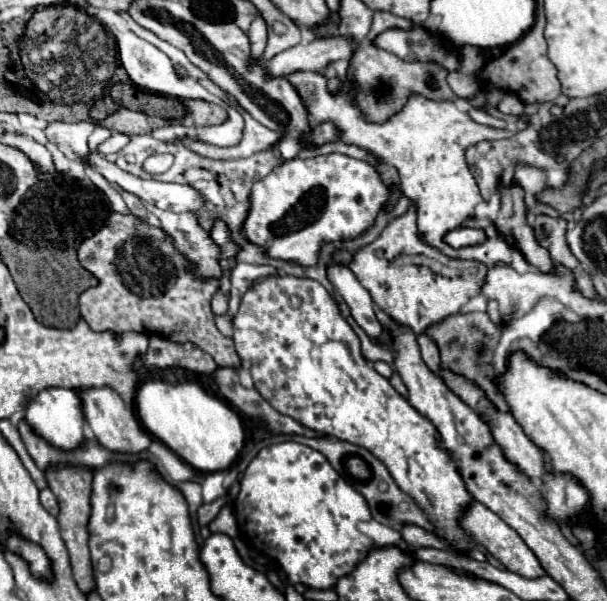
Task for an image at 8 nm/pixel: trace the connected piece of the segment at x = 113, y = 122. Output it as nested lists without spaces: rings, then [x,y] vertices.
[[[119,108],[115,114],[107,116],[101,126],[121,132],[121,134],[147,134],[161,126],[161,118],[147,116],[143,112],[131,112],[127,108]]]

